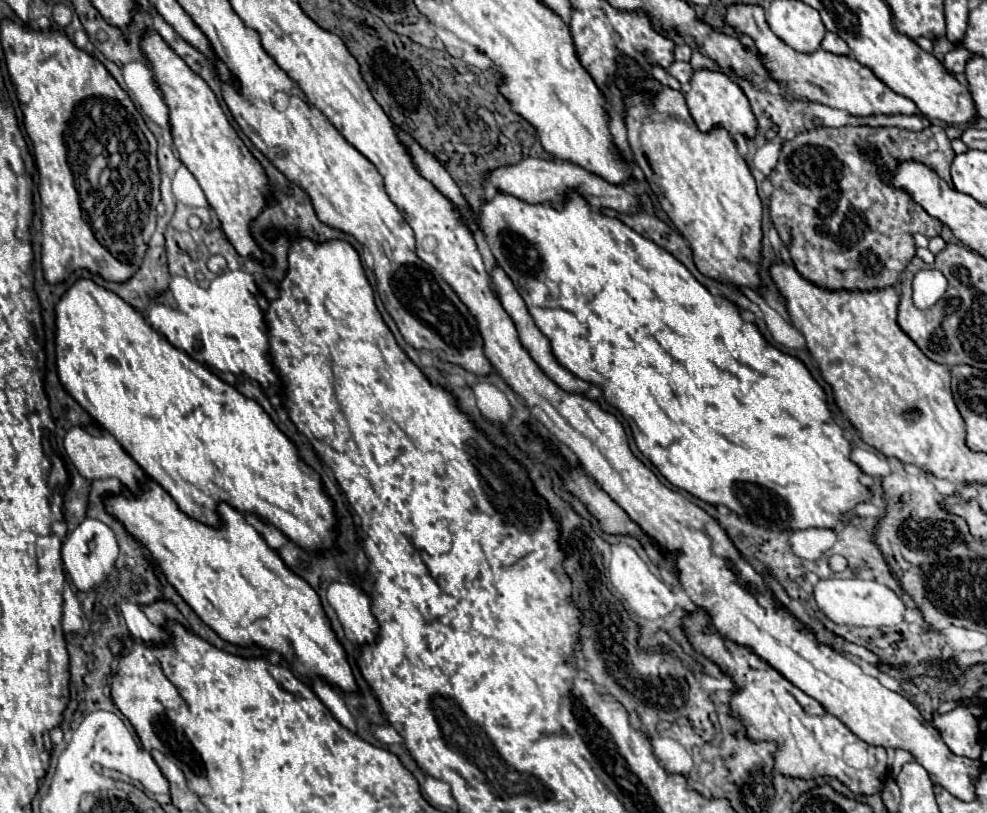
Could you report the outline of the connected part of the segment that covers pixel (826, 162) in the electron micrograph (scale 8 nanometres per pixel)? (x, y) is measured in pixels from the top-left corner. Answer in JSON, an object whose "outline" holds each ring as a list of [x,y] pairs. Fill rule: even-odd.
{"outline":[[[929,125],[921,131],[909,131],[909,129],[901,129],[901,127],[821,127],[821,129],[815,129],[815,131],[803,131],[799,133],[797,137],[789,139],[783,143],[783,149],[781,149],[781,155],[779,155],[779,161],[777,161],[777,167],[773,169],[773,173],[769,175],[769,181],[773,183],[773,195],[771,195],[771,205],[769,205],[769,211],[771,211],[771,219],[773,219],[773,225],[775,229],[779,231],[779,237],[783,239],[783,243],[787,245],[789,253],[791,253],[791,259],[793,259],[793,265],[795,269],[799,271],[801,277],[805,277],[807,281],[811,281],[813,285],[817,287],[823,287],[823,289],[829,289],[829,291],[841,291],[841,289],[847,289],[847,291],[875,291],[875,289],[885,289],[885,287],[895,287],[899,283],[899,275],[901,271],[907,267],[907,263],[915,257],[915,241],[913,241],[913,235],[917,231],[933,231],[933,237],[941,233],[941,227],[943,223],[935,217],[931,217],[923,207],[919,207],[905,191],[901,189],[895,189],[895,187],[889,187],[885,185],[879,175],[877,175],[877,167],[887,167],[887,169],[895,169],[895,163],[897,161],[905,161],[905,159],[915,159],[915,161],[923,161],[925,165],[929,165],[931,169],[935,169],[935,173],[945,179],[949,185],[951,185],[951,177],[949,177],[949,165],[953,161],[955,153],[951,149],[951,141],[949,137],[945,135],[945,129],[941,125]],[[861,147],[867,149],[875,149],[879,155],[879,161],[877,163],[871,163],[867,157],[863,159],[863,155],[859,153]]]}

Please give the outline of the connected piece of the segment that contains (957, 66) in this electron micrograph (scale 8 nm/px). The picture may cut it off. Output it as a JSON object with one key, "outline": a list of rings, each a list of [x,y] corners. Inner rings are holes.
{"outline":[[[959,47],[959,49],[949,51],[945,55],[945,61],[943,63],[945,63],[947,71],[951,71],[951,73],[963,73],[965,71],[965,65],[967,65],[967,59],[971,59],[971,53],[967,49]]]}

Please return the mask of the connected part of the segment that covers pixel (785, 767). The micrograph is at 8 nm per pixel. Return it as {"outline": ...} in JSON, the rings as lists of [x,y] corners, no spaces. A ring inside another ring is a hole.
{"outline":[[[703,611],[687,615],[685,629],[695,649],[713,659],[733,683],[739,685],[739,691],[731,701],[731,713],[747,725],[749,737],[753,741],[775,741],[779,745],[775,753],[775,767],[779,773],[801,779],[831,775],[849,785],[855,793],[869,795],[881,791],[887,777],[887,763],[881,763],[881,747],[863,743],[863,739],[849,727],[843,727],[835,715],[827,713],[815,699],[791,685],[755,653],[727,641],[717,631],[711,631],[709,617]]]}

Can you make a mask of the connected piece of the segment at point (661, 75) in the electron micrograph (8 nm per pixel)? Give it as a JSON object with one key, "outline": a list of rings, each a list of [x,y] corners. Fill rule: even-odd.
{"outline":[[[655,65],[655,67],[653,67],[651,77],[653,77],[655,81],[659,81],[661,85],[665,85],[665,87],[671,87],[671,89],[677,89],[677,91],[681,89],[681,87],[679,87],[679,81],[677,81],[677,79],[673,79],[673,77],[671,77],[665,69],[661,69],[659,65]]]}

